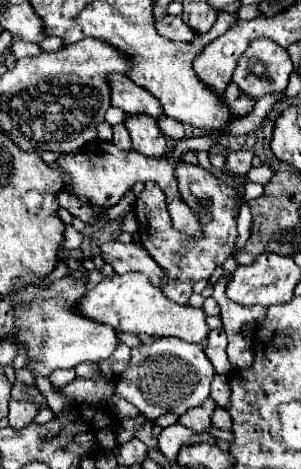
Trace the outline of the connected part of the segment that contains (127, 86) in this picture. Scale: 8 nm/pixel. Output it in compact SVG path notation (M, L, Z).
M112 74L110 86L112 86L112 106L122 108L128 116L146 114L158 120L164 114L158 100L142 86L134 84L126 74Z

